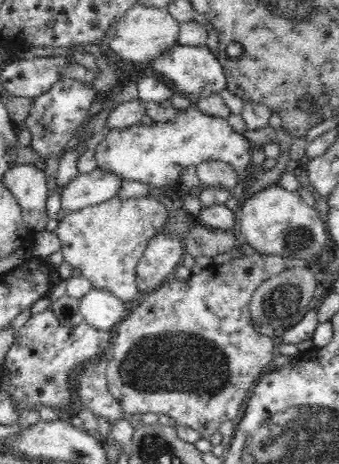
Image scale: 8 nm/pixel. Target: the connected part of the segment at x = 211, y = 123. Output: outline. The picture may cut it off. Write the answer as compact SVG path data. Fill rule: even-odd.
M195 107L182 112L175 120L154 125L131 125L109 129L94 150L99 169L112 172L121 179L136 180L147 185L165 186L179 181L181 169L205 159L221 159L231 163L238 174L245 172L249 161L249 141L233 130L226 117L201 113Z

